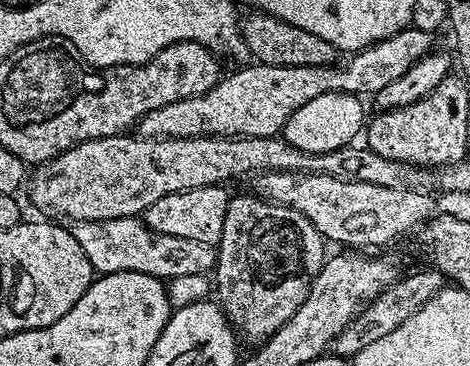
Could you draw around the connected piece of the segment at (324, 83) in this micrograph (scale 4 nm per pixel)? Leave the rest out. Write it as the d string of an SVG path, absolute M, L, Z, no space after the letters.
M410 25L405 31L396 33L384 41L374 43L371 47L365 47L362 51L353 52L347 63L335 61L326 65L296 65L295 67L267 67L265 65L253 65L254 67L242 67L234 71L230 76L219 78L218 84L212 90L203 95L197 95L192 99L181 99L172 105L166 105L164 109L154 111L141 120L140 131L143 135L167 136L170 138L200 138L202 136L246 136L248 138L268 138L277 136L283 130L286 122L302 105L308 104L313 98L321 94L350 94L361 96L362 91L374 91L381 93L384 85L396 81L410 68L415 59L419 59L427 52L427 32L418 30Z

